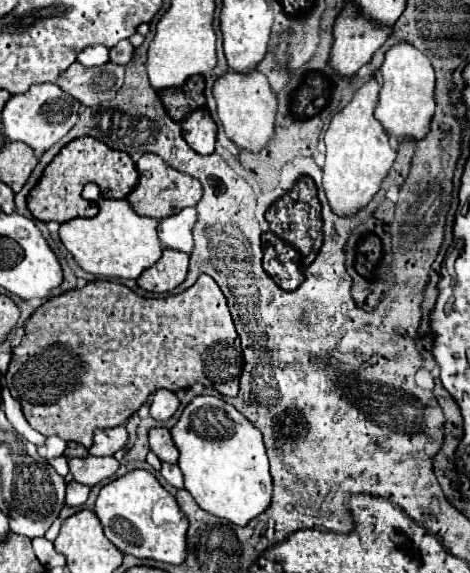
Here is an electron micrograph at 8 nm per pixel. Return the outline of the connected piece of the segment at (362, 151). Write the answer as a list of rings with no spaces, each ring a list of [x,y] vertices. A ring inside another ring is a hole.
[[[371,79],[355,93],[353,101],[331,119],[329,129],[325,131],[327,157],[323,167],[323,189],[333,213],[339,217],[353,217],[367,207],[395,161],[395,149],[391,147],[383,125],[373,115],[377,101],[379,83],[377,79]]]

